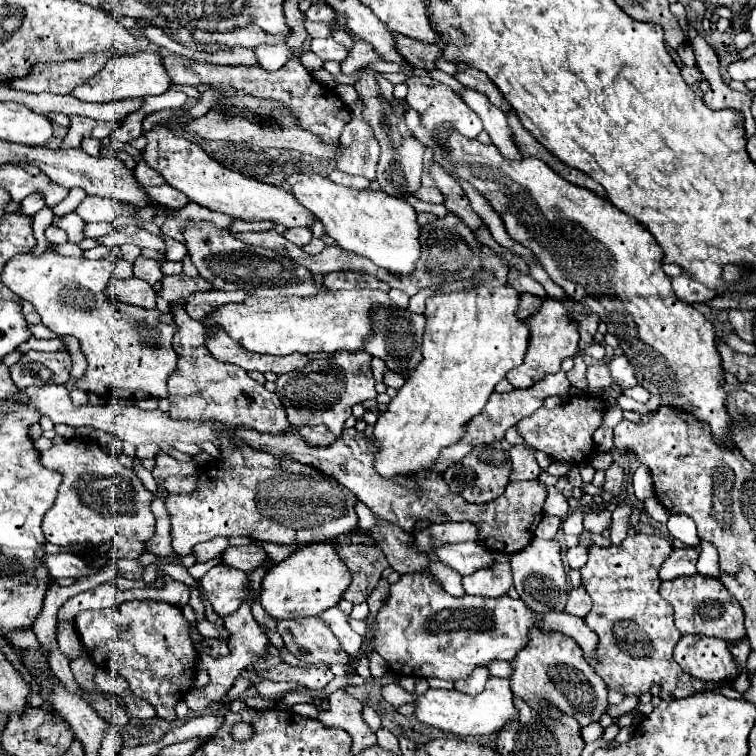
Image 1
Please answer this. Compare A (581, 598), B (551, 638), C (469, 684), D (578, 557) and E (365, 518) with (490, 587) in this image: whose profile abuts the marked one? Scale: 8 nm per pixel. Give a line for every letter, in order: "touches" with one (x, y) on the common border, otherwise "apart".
A: apart
B: apart
C: apart
D: apart
E: apart

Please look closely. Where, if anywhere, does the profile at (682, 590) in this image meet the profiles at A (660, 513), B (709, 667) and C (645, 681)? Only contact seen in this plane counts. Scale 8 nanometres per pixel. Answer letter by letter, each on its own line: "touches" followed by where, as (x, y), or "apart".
A: apart
B: touches (706, 635)
C: touches (671, 606)

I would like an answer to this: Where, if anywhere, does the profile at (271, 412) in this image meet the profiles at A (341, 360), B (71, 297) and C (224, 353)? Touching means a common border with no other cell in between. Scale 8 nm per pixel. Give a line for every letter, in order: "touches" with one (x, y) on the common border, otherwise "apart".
A: touches (284, 409)
B: touches (176, 352)
C: touches (219, 359)

